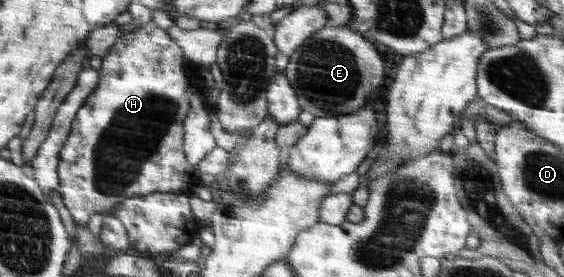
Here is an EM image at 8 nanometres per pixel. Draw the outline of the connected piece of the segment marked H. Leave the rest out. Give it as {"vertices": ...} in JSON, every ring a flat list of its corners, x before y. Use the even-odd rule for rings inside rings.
{"vertices":[[152,19,144,26,135,29,128,29,111,47,110,50,102,58,102,68,99,71,98,87,94,93,87,99,82,108,76,113,76,118,71,127,70,135,59,152,59,163,57,173,59,178,59,193,64,201,64,205,72,214,72,218,76,225,88,226,88,220,92,215,111,213,124,200,133,198,134,196,145,196,158,192,172,193,190,193,196,190,200,182,203,182,203,176,194,165,188,164,183,149,183,123,186,113,189,112,190,106,186,95,189,84,185,80,184,52,180,46,166,34,162,28,152,21]]}

